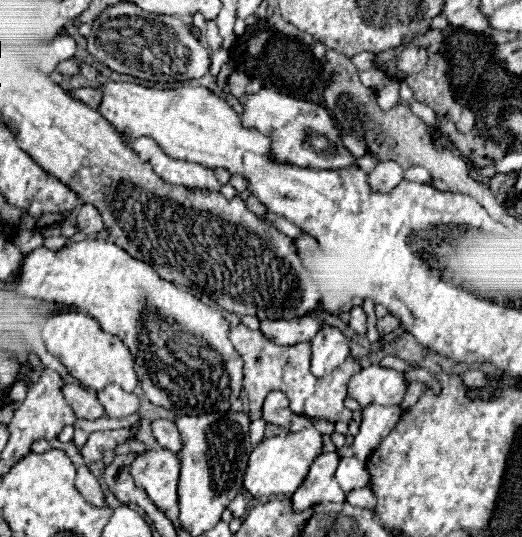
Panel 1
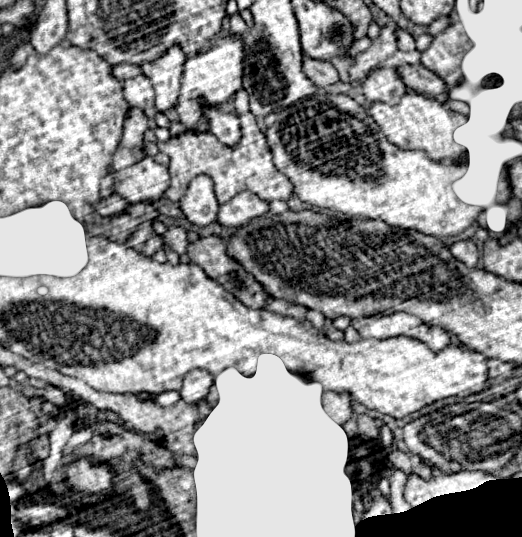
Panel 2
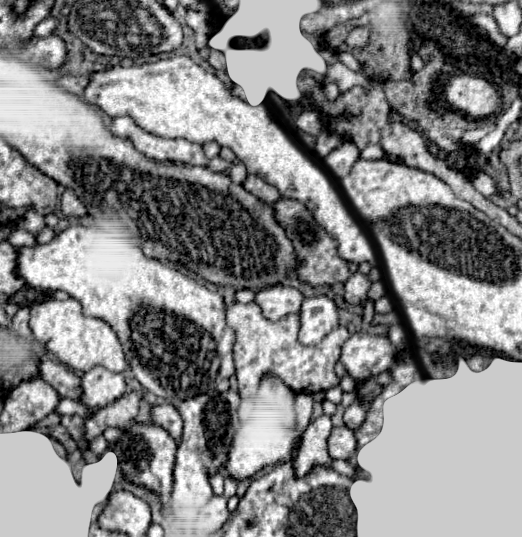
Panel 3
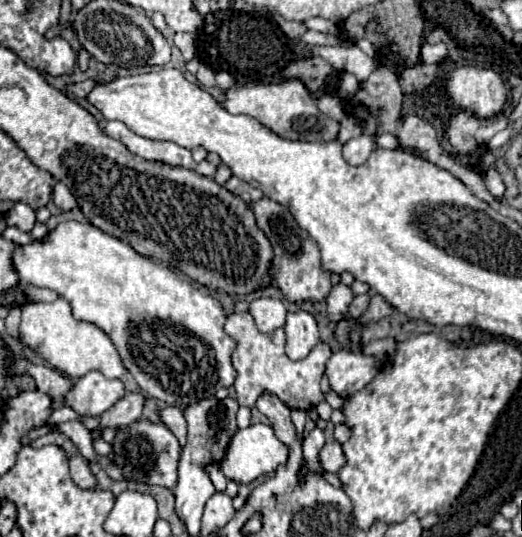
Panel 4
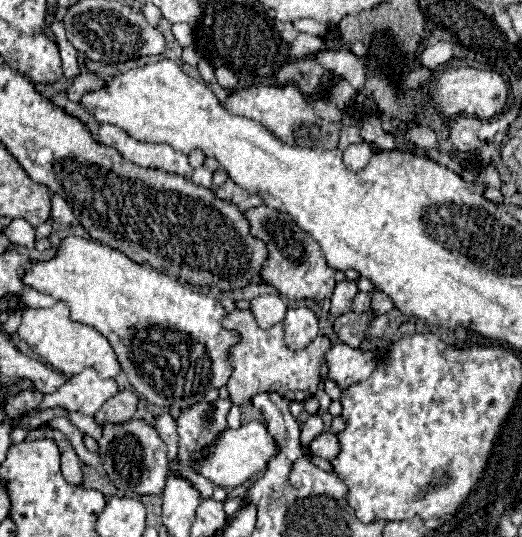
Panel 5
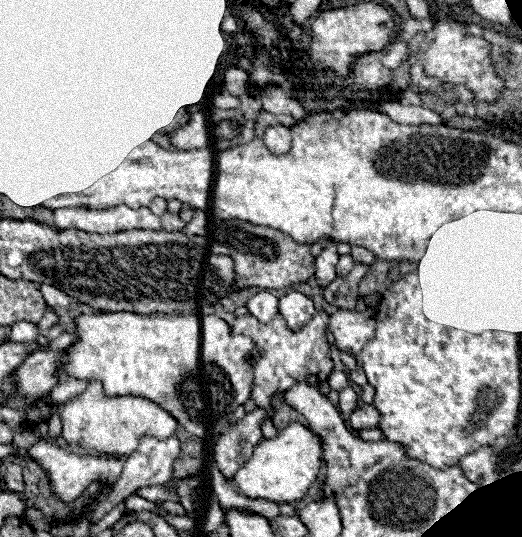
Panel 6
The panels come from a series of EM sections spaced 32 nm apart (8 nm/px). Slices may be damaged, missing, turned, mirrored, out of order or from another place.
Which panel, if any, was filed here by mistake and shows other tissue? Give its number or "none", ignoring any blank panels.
none

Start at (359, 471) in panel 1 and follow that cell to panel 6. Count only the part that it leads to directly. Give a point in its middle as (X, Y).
(367, 416)

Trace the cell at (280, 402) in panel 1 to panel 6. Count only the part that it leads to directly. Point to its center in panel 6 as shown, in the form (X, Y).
(399, 513)

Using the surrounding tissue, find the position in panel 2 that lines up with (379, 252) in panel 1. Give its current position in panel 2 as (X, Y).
(180, 312)

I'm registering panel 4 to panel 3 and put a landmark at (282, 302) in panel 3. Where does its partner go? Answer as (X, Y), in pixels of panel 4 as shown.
(270, 314)

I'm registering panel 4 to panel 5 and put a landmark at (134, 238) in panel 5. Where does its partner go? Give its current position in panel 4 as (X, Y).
(137, 227)

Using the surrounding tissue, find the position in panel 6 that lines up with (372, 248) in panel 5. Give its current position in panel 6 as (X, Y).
(334, 214)

